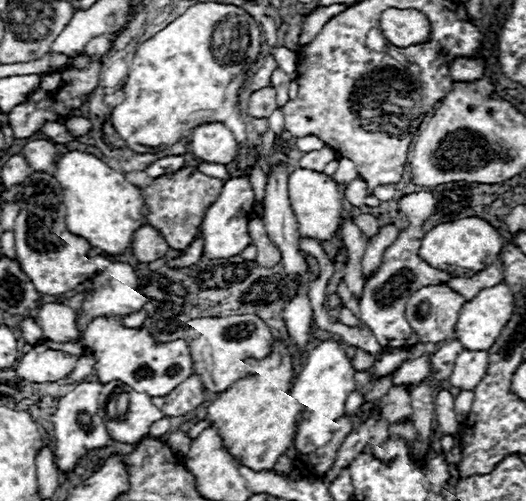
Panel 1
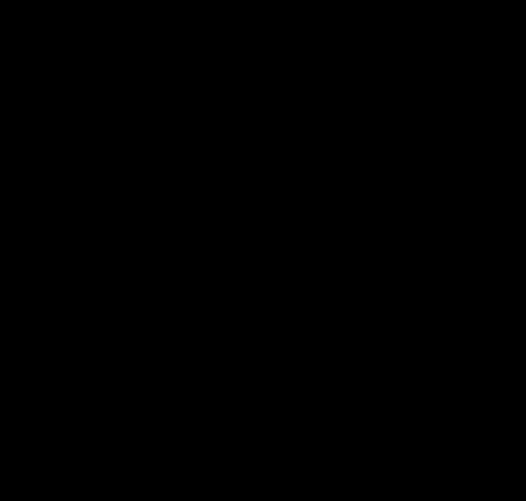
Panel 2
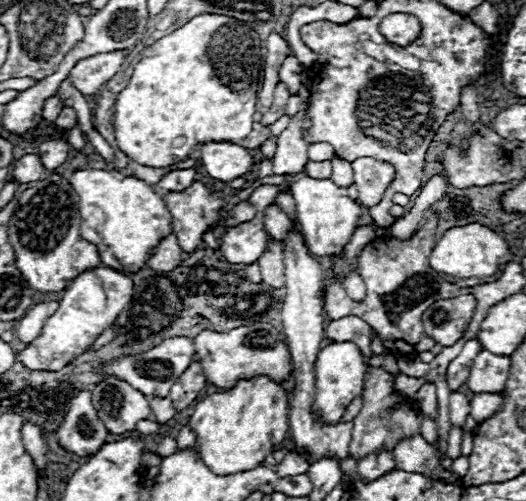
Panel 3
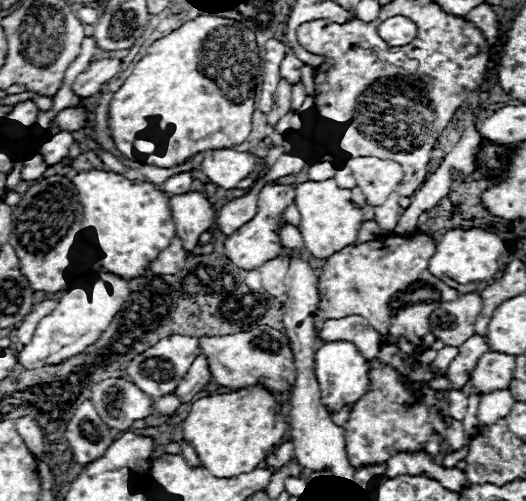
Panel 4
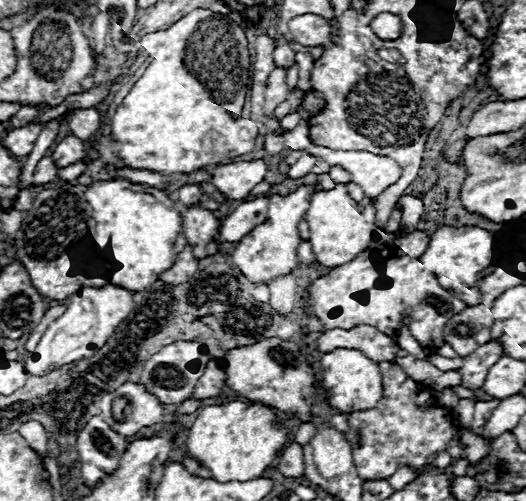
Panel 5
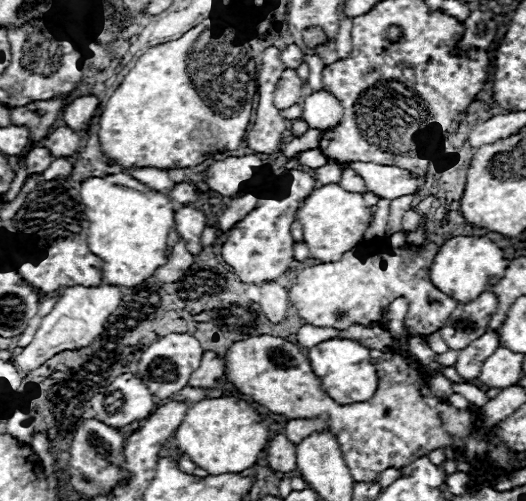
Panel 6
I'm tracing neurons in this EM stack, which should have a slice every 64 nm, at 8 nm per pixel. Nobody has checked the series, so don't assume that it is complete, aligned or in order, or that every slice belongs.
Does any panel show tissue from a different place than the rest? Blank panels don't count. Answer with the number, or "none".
none

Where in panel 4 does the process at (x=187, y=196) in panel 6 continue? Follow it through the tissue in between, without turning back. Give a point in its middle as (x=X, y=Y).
(x=180, y=184)

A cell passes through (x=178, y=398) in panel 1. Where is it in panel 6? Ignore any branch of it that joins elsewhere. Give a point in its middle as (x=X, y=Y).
(x=212, y=370)

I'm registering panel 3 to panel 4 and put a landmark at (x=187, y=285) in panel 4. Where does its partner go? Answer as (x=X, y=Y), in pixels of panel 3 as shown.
(x=187, y=285)

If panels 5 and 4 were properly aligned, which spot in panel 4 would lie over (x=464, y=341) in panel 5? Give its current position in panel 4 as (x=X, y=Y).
(x=456, y=334)

